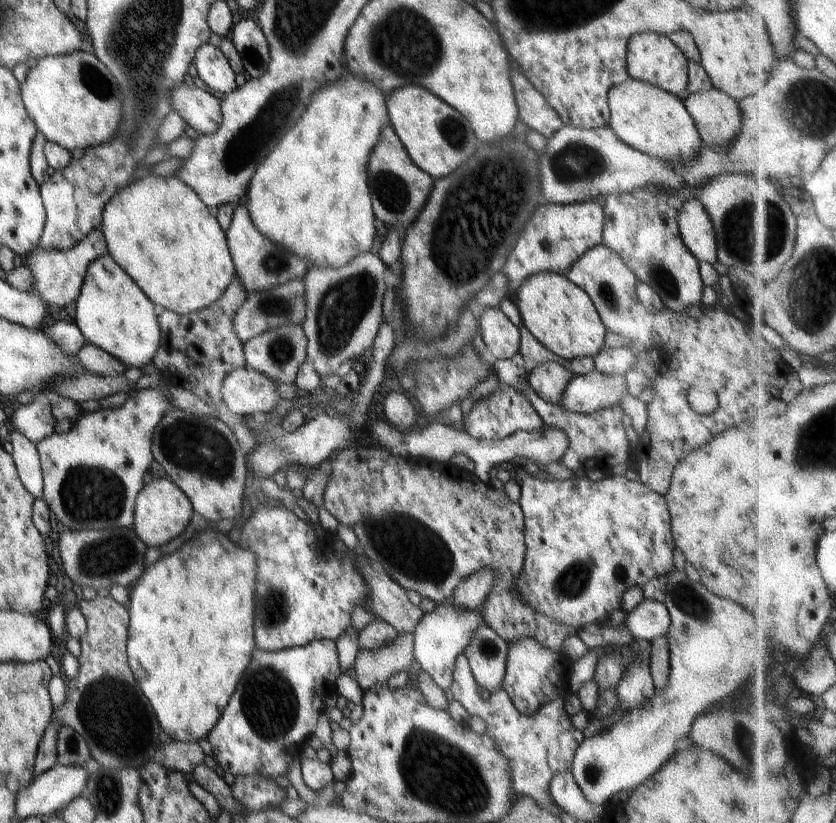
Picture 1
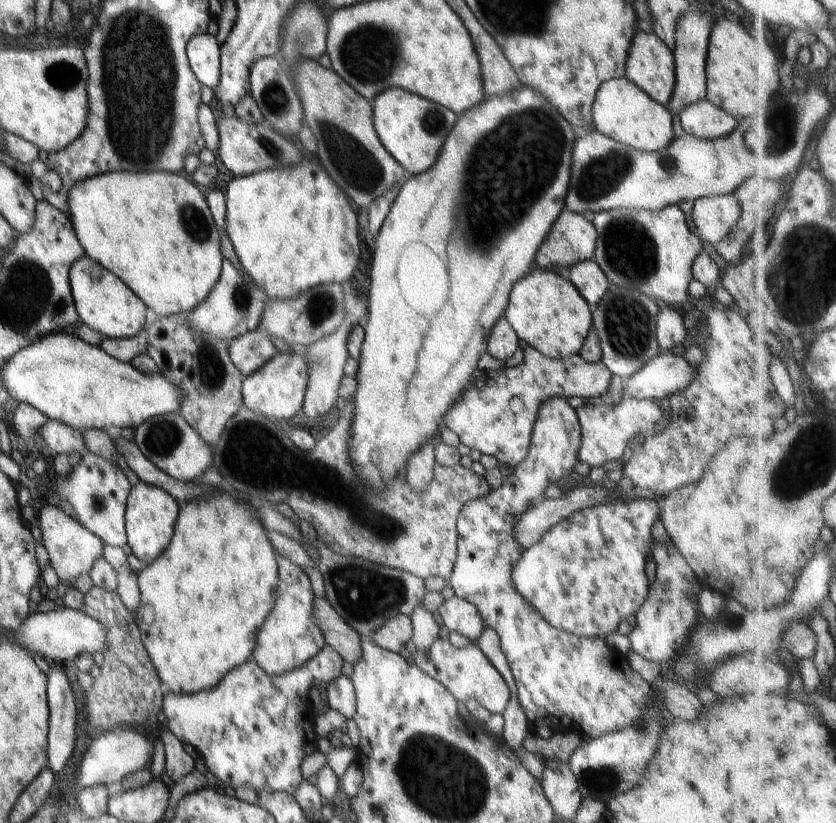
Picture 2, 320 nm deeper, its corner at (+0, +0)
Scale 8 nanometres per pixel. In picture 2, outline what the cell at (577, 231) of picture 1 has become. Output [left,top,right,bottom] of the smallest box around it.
[535,208,596,269]

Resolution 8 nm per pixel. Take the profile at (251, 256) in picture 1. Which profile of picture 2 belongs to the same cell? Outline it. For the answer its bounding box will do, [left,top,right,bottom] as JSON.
[183,259,267,342]

